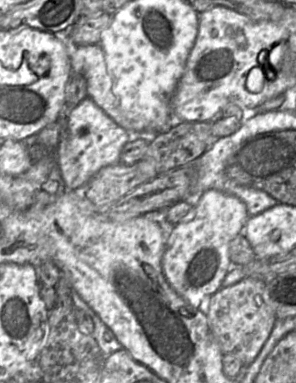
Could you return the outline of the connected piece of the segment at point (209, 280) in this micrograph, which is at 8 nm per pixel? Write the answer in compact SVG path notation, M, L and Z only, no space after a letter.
M209 189L197 196L197 203L188 219L175 224L162 256L162 270L168 284L192 307L198 308L205 296L222 287L232 263L230 242L243 232L249 217L245 204L237 197Z

